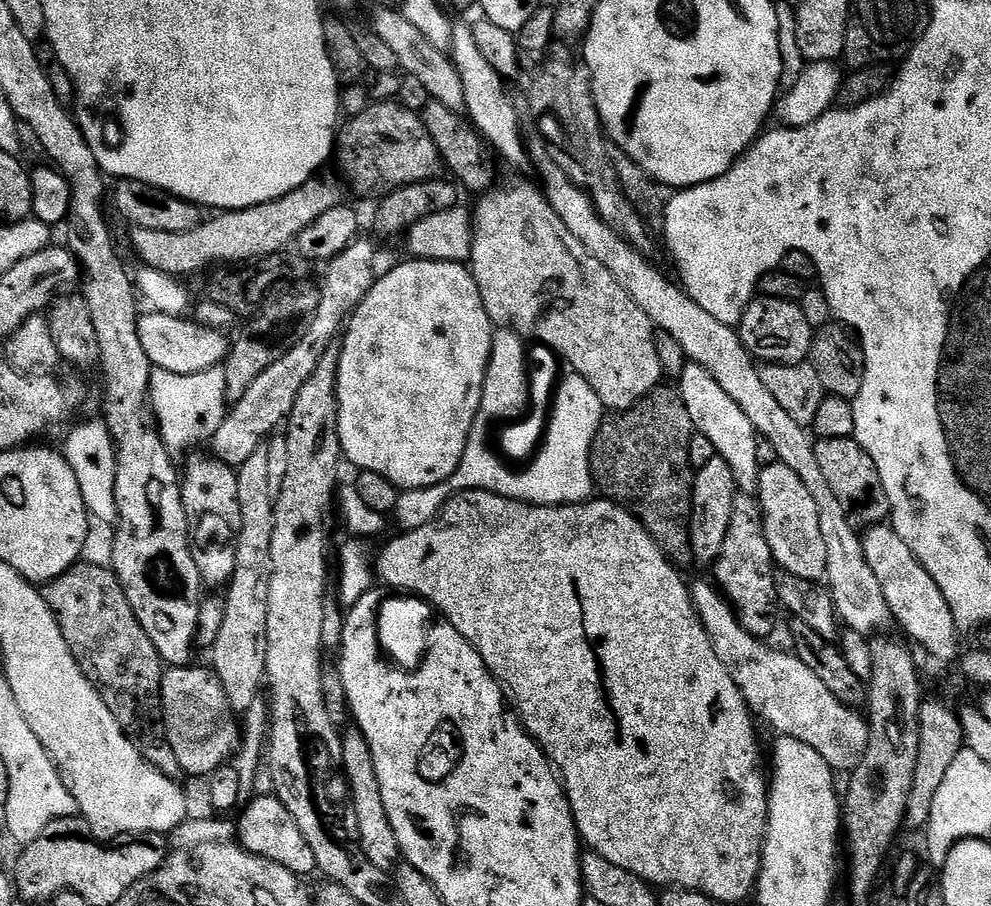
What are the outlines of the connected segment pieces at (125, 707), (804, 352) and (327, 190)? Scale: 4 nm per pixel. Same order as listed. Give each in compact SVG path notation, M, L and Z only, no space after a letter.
M77 562L61 576L43 585L42 591L45 602L56 615L62 638L66 638L66 646L70 646L70 654L74 654L86 678L100 691L100 697L106 702L110 714L114 714L118 726L127 734L130 743L140 751L146 763L153 764L163 776L179 777L182 769L178 762L178 754L174 754L174 746L170 746L170 738L164 725L164 707L160 705L160 687L166 665L161 660L158 650L154 650L150 634L142 630L115 572L111 567L103 568Z
M769 296L753 298L744 311L738 331L748 353L765 364L803 364L812 355L814 330L810 322L806 322L806 314L802 314L795 300L779 300Z
M339 179L307 180L302 186L290 190L282 198L262 202L253 208L234 208L221 211L213 220L205 219L194 230L182 234L166 234L166 230L146 230L132 228L132 248L140 255L139 263L145 268L157 268L177 278L188 278L191 272L200 272L211 264L238 266L242 260L254 256L272 256L280 252L288 243L299 239L302 230L316 222L326 210L345 203L346 188Z

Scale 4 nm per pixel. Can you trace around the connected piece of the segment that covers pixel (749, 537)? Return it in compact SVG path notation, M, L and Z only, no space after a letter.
M737 494L734 514L730 514L730 530L722 542L720 557L714 565L715 583L725 600L732 605L741 625L750 635L768 638L772 632L772 615L778 611L775 592L774 561L764 533L764 512L759 499L752 494Z

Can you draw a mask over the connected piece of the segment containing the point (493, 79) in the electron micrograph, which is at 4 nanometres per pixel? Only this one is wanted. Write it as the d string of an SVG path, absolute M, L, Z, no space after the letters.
M457 23L453 27L450 55L452 65L462 78L462 90L466 90L466 112L475 129L491 147L493 144L497 148L508 163L516 168L529 167L530 148L526 140L524 144L524 136L520 133L520 116L508 105L508 100L504 97L506 81L497 74L494 66L490 66L490 62L486 62L486 57L478 50L474 34L467 23Z

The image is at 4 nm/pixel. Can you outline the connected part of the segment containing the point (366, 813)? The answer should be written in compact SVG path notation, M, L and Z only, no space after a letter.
M355 726L343 729L338 740L340 760L344 763L344 772L348 775L348 788L352 791L352 812L356 815L356 836L360 848L374 862L374 866L383 872L391 873L401 863L398 837L394 834L394 826L390 826L390 818L386 814L386 806L382 802L382 790L378 786L378 774L374 770L374 758L363 732Z

